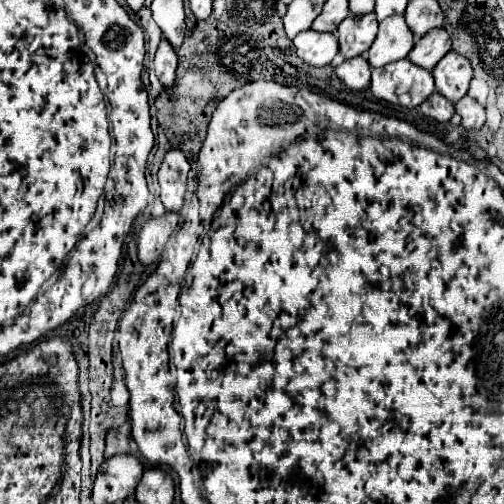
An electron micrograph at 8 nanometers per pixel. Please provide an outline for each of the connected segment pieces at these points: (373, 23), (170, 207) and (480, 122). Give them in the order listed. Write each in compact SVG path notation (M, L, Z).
M375 13L355 17L349 15L337 29L337 39L339 39L339 51L343 53L345 59L353 59L357 55L363 55L369 51L371 43L375 41L377 35L377 19Z
M171 149L159 169L159 187L161 187L161 203L165 211L177 213L183 205L183 195L187 191L187 175L189 175L189 161L179 149Z
M465 95L457 105L455 105L457 113L461 115L461 125L465 129L475 129L479 131L485 125L485 107L479 105L475 99L471 99L469 95Z

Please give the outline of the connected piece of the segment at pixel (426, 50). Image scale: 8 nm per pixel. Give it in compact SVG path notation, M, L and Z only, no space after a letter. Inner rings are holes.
M435 29L429 31L429 35L425 35L423 39L419 39L413 47L413 51L407 55L407 59L427 71L431 71L445 53L451 51L451 39L447 35L445 29Z

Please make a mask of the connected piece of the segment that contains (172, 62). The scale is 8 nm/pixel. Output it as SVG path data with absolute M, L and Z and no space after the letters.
M161 39L159 49L155 53L155 73L163 85L163 89L171 89L175 83L175 69L177 69L177 53L169 45L167 39Z

